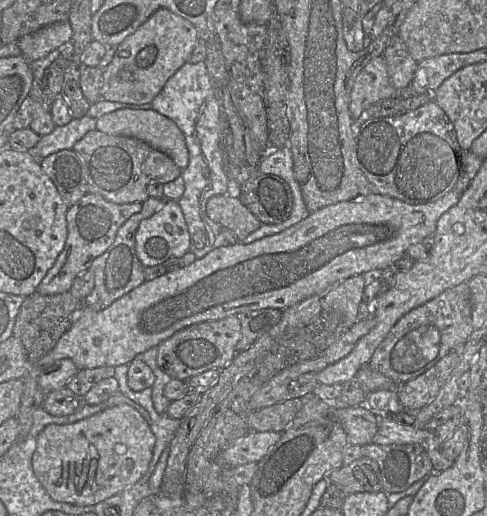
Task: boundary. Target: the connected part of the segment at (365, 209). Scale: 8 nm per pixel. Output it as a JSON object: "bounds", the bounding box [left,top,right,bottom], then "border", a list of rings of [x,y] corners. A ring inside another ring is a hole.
{"bounds":[39,189,462,370],"border":[[[452,189],[443,197],[434,202],[424,204],[408,204],[390,196],[371,193],[363,197],[358,197],[354,200],[342,201],[325,206],[317,211],[311,212],[306,218],[285,229],[284,231],[263,237],[250,244],[237,242],[235,244],[218,247],[207,253],[204,257],[196,259],[193,263],[186,267],[174,269],[162,276],[156,277],[151,281],[143,282],[141,285],[115,300],[110,306],[103,310],[96,311],[84,305],[83,308],[75,314],[74,322],[71,324],[70,328],[60,337],[56,346],[39,361],[39,367],[41,370],[42,368],[48,368],[56,361],[61,359],[71,359],[79,370],[128,365],[134,358],[136,358],[138,354],[141,354],[150,348],[157,347],[163,341],[171,337],[174,333],[190,325],[205,321],[220,320],[228,316],[237,315],[239,313],[246,313],[265,308],[274,308],[283,311],[284,309],[293,306],[312,295],[324,294],[328,289],[335,286],[344,279],[373,270],[390,268],[390,266],[402,255],[407,254],[406,252],[410,245],[418,243],[426,237],[433,236],[439,218],[443,213],[445,213],[458,202],[461,194],[462,193],[458,192],[457,190]]]}

